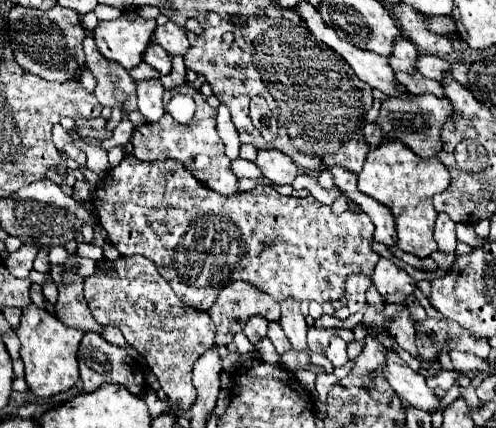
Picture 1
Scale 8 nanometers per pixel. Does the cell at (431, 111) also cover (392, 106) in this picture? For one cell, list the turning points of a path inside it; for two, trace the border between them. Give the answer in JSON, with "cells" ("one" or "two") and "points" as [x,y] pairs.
{"cells":"one","points":[[412,102]]}

